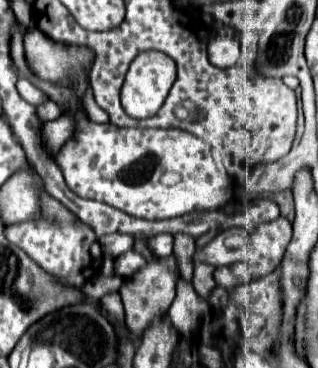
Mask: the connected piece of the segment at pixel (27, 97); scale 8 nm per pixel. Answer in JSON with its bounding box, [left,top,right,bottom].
[16,79,48,105]

